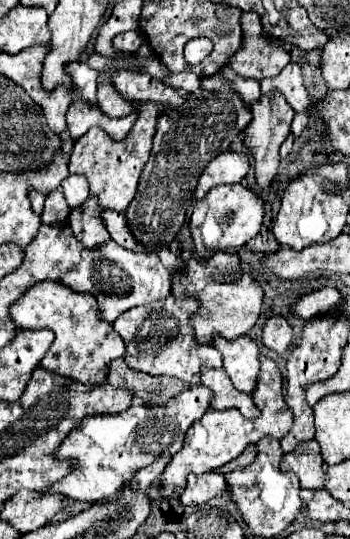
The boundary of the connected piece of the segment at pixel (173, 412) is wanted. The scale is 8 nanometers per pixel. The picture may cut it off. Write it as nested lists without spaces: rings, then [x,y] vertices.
[[[195,385],[173,397],[169,405],[161,409],[145,409],[143,405],[131,405],[123,413],[115,415],[89,415],[75,427],[67,439],[61,443],[57,457],[77,461],[79,467],[73,469],[45,493],[63,493],[73,501],[95,503],[111,493],[119,491],[139,469],[151,465],[161,455],[175,455],[183,447],[183,439],[193,421],[201,419],[209,411],[209,401],[213,393],[203,385]]]

